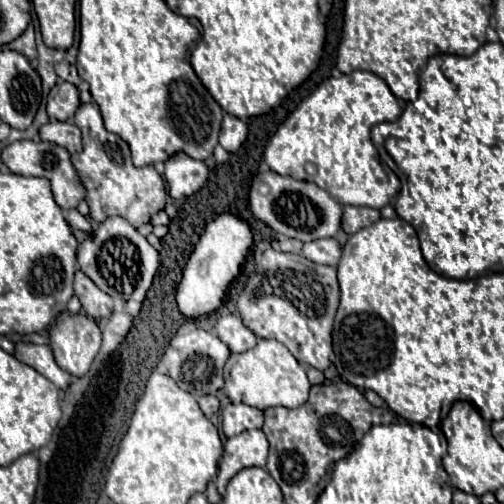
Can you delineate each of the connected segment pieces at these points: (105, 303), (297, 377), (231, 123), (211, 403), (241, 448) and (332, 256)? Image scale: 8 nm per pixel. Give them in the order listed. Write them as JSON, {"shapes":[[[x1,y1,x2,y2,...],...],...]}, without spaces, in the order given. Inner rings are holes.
{"shapes":[[[77,269,77,273,75,273,73,289,75,289,75,297,81,301,83,311,89,317,93,317,97,321,97,319,111,315,113,299,107,293,103,293,85,273,81,273,81,269]],[[259,339,257,345,241,355,231,355,227,361,225,391,233,403,245,403,257,409,267,407,289,407,295,409,303,405,309,397,311,383,305,375,303,365,291,355,291,351,273,339]],[[225,115,219,135,219,143,223,145,223,149,235,153,245,143,245,139,247,139,247,125,233,115]],[[203,395,199,399,199,407,207,417,213,417,219,411,219,399,215,395]],[[261,429,255,431,243,431,241,435,229,437,223,445,223,457,219,463,219,473,217,473,217,491,225,493,225,485,229,483,229,479,233,475,237,475,241,469,245,467,265,467,267,461,267,453,269,453,269,441,265,437,265,433]],[[317,239,303,245,303,255,313,263,335,267,339,263,341,249,335,239]]]}

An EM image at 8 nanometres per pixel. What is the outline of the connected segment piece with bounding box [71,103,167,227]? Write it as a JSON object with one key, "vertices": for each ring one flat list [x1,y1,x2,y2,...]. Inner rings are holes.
{"vertices":[[95,103,81,105,73,117,75,125,83,133,83,151,71,155,71,163,77,169,85,189,87,205,91,209,91,219,101,223,109,217,125,217,133,227,141,227,165,207,167,191,161,175,151,167,135,167,131,163,131,153,121,137,105,131,99,107],[163,187,163,191,161,191]]}

